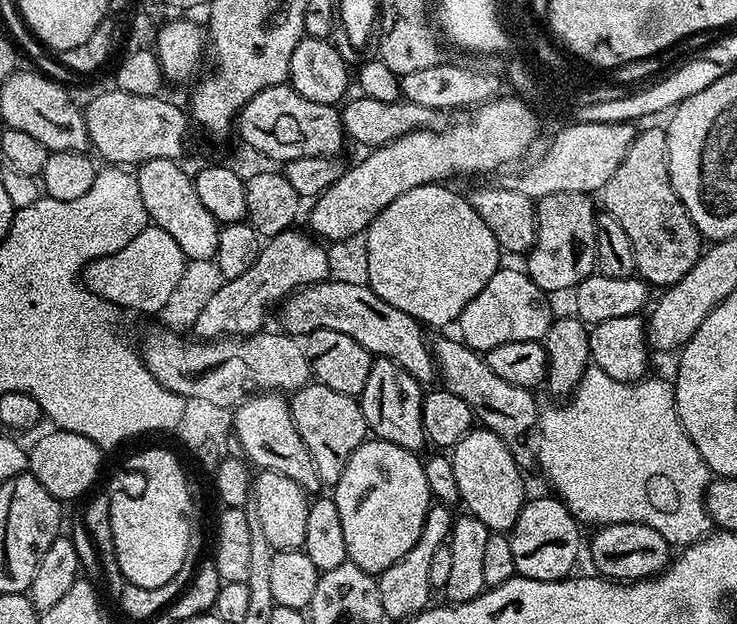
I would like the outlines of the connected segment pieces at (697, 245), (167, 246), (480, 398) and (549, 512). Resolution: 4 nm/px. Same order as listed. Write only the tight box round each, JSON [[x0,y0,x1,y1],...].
[[602,127,702,286],[82,226,186,314],[430,336,538,470],[508,494,581,580]]

